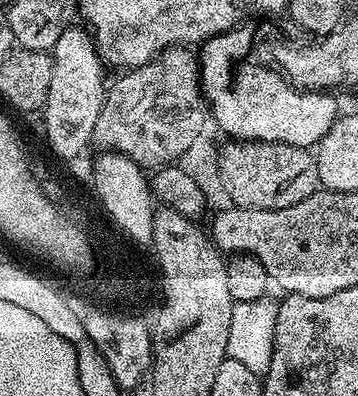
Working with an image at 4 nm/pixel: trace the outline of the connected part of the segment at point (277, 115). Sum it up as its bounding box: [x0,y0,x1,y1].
[200,26,337,149]

